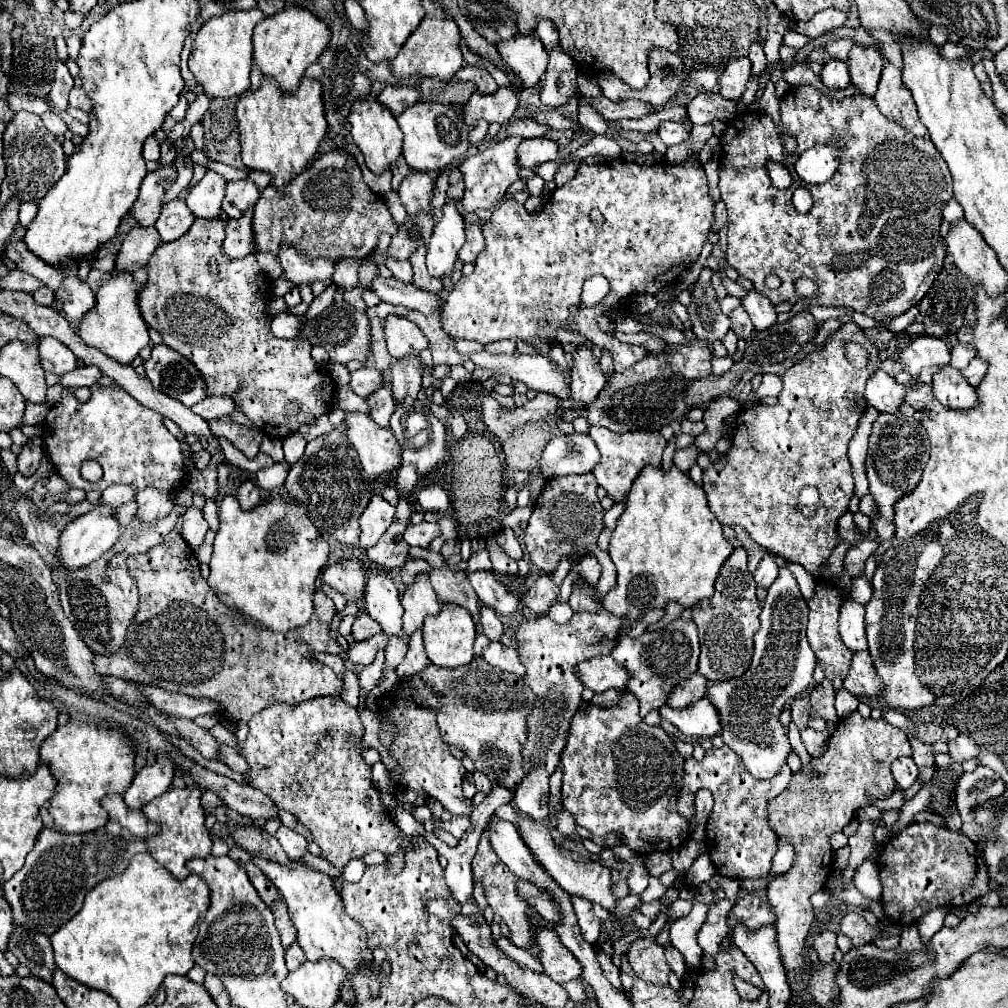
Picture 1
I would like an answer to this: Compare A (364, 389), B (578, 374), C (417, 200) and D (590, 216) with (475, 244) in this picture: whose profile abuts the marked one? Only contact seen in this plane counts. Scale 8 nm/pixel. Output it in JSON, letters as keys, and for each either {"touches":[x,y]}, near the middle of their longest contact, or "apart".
{"A":"apart","B":"apart","C":"apart","D":{"touches":[484,243]}}

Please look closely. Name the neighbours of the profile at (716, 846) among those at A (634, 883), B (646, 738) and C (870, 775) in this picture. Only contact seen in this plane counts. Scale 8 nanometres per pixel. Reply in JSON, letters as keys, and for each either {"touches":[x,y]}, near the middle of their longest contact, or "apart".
{"A":"apart","B":{"touches":[680,791]},"C":{"touches":[767,807]}}

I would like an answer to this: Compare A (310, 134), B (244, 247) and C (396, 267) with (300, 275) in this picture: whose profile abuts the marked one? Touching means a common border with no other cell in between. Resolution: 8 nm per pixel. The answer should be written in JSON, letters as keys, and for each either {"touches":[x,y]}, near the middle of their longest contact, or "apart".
{"A":"apart","B":"apart","C":"apart"}

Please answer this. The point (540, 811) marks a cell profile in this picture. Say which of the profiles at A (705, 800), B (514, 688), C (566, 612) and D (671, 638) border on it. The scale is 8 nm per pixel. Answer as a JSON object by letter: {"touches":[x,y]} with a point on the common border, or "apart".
{"A":"apart","B":{"touches":[528,728]},"C":{"touches":[558,622]},"D":{"touches":[614,645]}}

